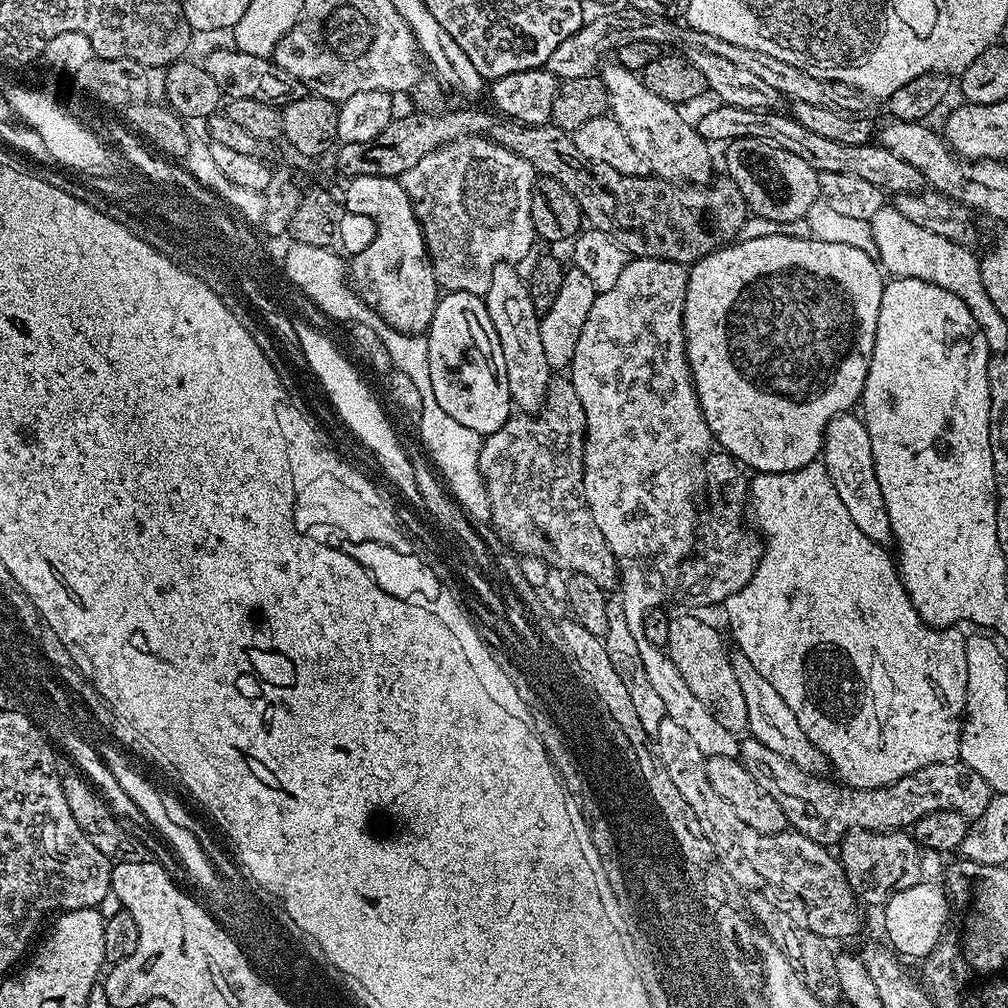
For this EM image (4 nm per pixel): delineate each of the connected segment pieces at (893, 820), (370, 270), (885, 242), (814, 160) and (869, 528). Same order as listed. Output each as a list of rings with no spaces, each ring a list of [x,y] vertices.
[[[751,738],[743,741],[742,752],[745,757],[748,755],[752,759],[752,764],[750,763],[752,775],[756,777],[762,790],[766,790],[774,798],[774,802],[778,802],[778,806],[782,806],[789,825],[799,832],[801,837],[807,837],[814,843],[825,846],[839,845],[844,836],[855,828],[864,828],[867,832],[908,830],[918,822],[918,818],[935,812],[957,812],[965,818],[980,816],[987,810],[988,803],[994,799],[994,793],[982,774],[978,774],[963,762],[926,766],[917,772],[909,772],[906,778],[885,783],[882,788],[854,788],[845,786],[835,779],[832,779],[833,781],[823,780],[825,778],[823,775],[802,770],[791,764],[786,758],[774,754],[774,750],[762,746],[762,742]]]
[[[354,176],[347,181],[344,207],[356,216],[373,220],[380,229],[372,241],[353,258],[350,284],[357,296],[384,319],[384,323],[405,334],[424,334],[436,309],[438,285],[422,243],[420,224],[399,179]]]
[[[881,206],[877,209],[871,216],[870,225],[876,243],[875,255],[881,269],[889,277],[918,278],[928,284],[940,286],[942,290],[964,300],[977,325],[985,333],[996,332],[1006,324],[1005,317],[992,305],[992,299],[985,287],[985,273],[980,273],[980,264],[968,246],[939,236],[922,224],[910,222],[910,218],[901,216],[899,210],[893,206]]]
[[[721,103],[720,108],[712,108],[700,116],[700,121],[695,121],[694,127],[703,140],[709,142],[727,142],[734,138],[762,138],[771,140],[778,146],[790,150],[790,154],[798,154],[798,158],[810,162],[810,166],[816,173],[844,172],[846,164],[846,145],[842,142],[830,142],[830,138],[822,138],[822,134],[814,134],[805,124],[800,123],[795,115],[779,116],[776,110],[759,111],[751,108],[739,108],[736,105]]]
[[[844,412],[823,425],[822,463],[828,471],[828,477],[834,482],[834,492],[838,498],[842,498],[846,510],[850,510],[850,516],[858,522],[862,532],[877,542],[887,541],[890,536],[888,515],[874,474],[874,460],[866,426],[859,415],[851,416]]]

